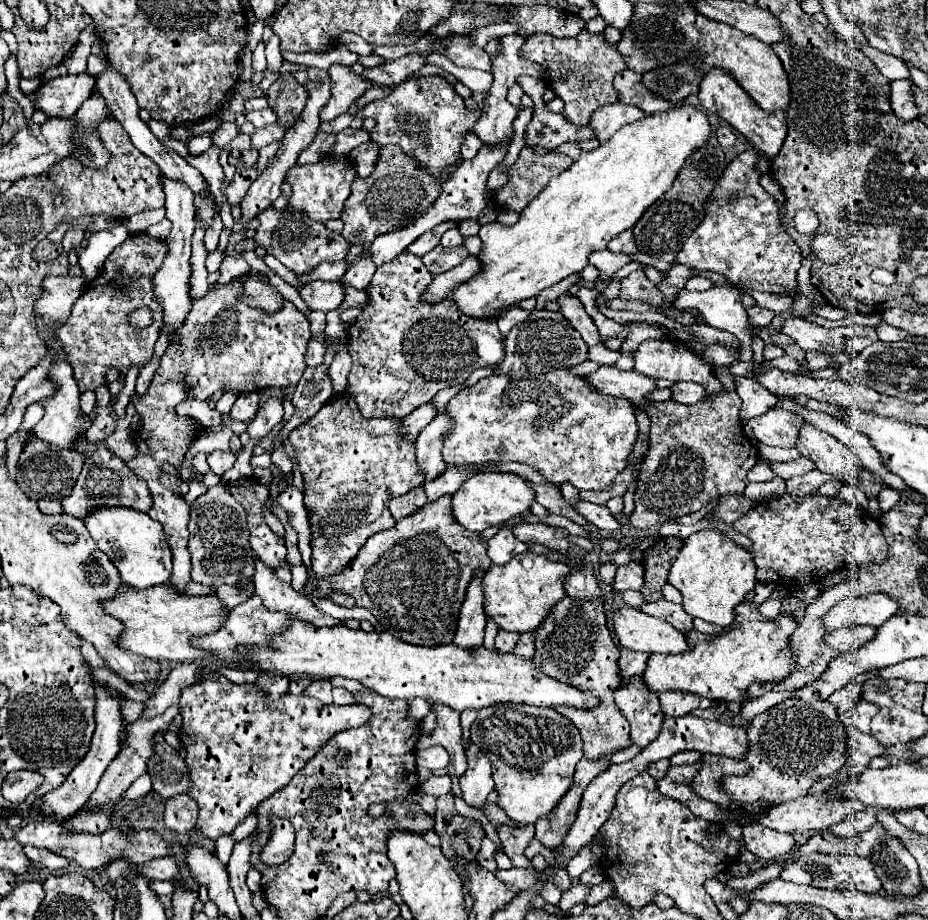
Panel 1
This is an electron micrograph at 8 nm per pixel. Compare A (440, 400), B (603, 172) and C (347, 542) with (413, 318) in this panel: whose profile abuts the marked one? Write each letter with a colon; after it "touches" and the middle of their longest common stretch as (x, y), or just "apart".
A: touches (446, 387)
B: touches (466, 313)
C: touches (370, 417)

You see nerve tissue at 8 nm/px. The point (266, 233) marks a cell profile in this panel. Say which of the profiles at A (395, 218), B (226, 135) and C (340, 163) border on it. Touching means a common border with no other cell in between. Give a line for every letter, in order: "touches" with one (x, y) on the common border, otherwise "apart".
A: touches (345, 238)
B: apart
C: touches (305, 213)

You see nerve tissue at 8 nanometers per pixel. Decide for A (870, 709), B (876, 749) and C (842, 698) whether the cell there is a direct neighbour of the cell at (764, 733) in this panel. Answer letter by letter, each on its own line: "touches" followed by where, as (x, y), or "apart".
A: touches (841, 721)
B: touches (839, 768)
C: touches (833, 705)

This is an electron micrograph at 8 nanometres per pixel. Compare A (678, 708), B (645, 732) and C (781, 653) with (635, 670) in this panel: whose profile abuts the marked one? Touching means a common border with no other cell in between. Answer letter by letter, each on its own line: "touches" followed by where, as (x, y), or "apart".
A: apart
B: touches (631, 680)
C: touches (646, 666)

